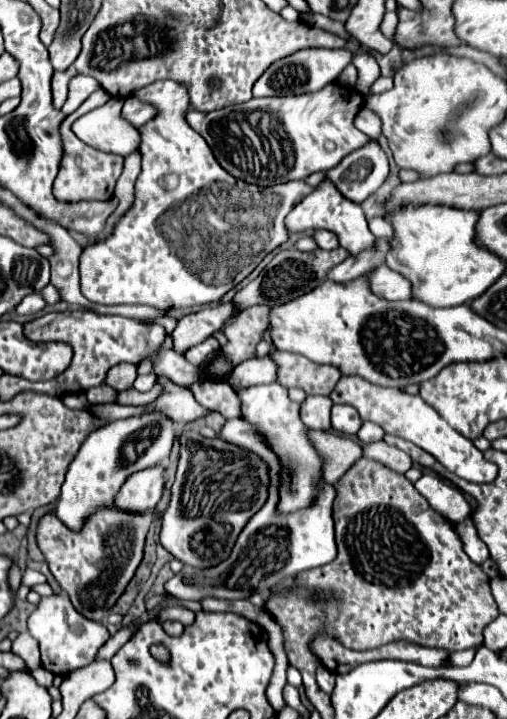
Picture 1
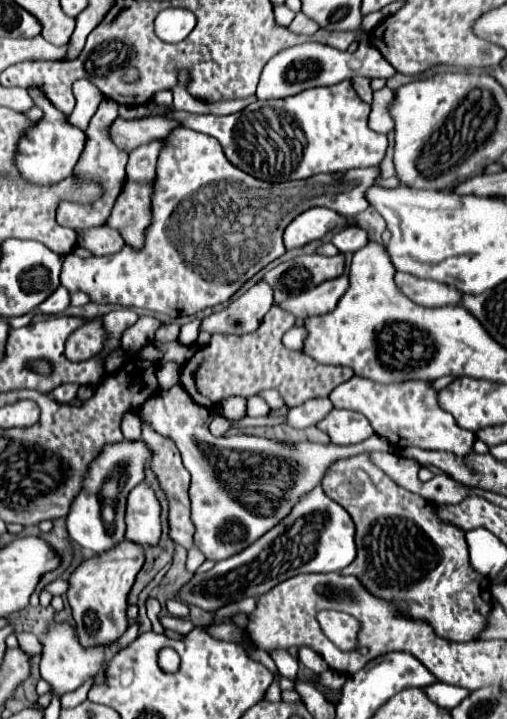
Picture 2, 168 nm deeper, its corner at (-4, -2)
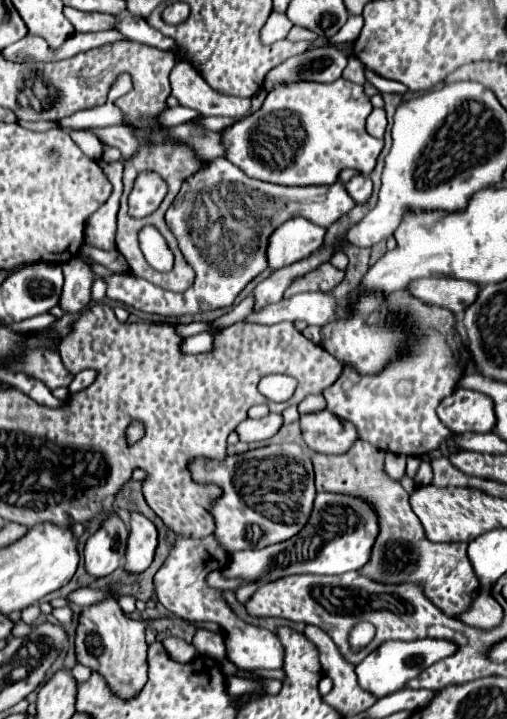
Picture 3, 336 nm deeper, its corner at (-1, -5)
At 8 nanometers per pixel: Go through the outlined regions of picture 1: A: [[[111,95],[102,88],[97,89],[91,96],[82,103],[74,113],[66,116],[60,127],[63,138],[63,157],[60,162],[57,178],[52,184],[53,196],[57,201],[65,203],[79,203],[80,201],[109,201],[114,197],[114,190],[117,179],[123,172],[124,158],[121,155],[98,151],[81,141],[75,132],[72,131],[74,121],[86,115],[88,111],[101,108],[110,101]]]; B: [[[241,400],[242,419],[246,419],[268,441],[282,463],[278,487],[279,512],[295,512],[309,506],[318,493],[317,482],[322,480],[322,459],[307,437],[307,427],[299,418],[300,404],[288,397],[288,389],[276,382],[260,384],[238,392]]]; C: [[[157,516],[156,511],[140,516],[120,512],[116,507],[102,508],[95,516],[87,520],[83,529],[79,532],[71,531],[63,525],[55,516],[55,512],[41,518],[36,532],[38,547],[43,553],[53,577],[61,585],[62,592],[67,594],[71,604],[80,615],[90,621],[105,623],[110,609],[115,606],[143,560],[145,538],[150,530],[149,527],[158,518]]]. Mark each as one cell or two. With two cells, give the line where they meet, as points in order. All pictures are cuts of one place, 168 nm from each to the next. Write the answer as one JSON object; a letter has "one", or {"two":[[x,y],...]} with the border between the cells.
{"A":"one","B":"one","C":"one"}

